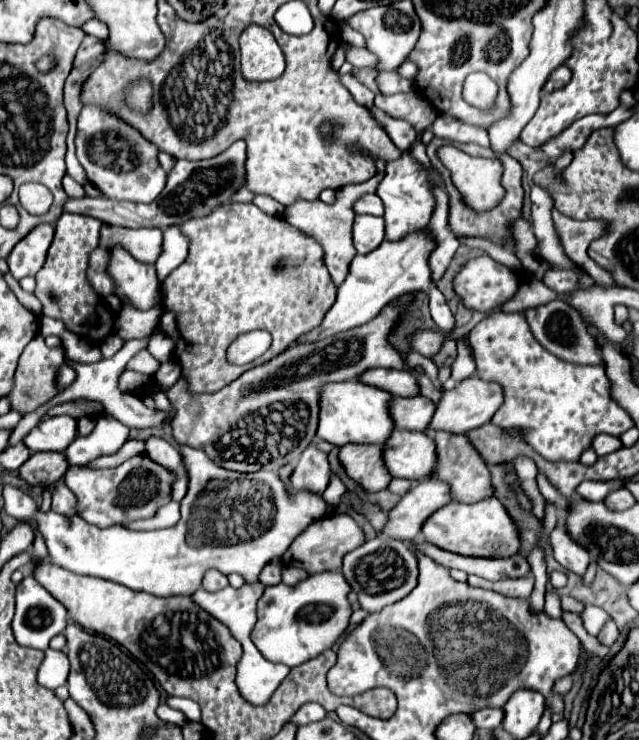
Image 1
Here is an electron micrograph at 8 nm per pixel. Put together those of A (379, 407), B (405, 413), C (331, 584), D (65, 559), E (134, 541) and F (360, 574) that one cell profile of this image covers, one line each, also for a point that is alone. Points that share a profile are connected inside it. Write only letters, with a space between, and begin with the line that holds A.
A
B
C
D E
F

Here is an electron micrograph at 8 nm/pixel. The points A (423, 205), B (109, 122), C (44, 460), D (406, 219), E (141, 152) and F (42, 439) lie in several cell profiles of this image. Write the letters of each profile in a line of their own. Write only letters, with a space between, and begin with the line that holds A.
A D
B E
C
F

